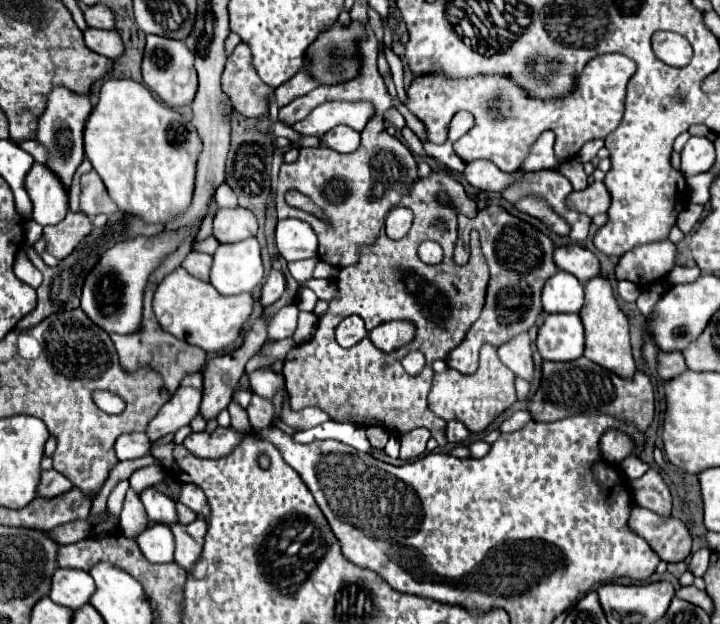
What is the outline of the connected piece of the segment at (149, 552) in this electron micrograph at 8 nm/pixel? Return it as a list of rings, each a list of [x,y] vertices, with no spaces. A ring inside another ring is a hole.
[[[162,525],[148,527],[146,533],[140,533],[136,537],[136,541],[138,541],[142,555],[150,563],[174,561],[174,535],[170,533],[168,527],[162,527]]]

